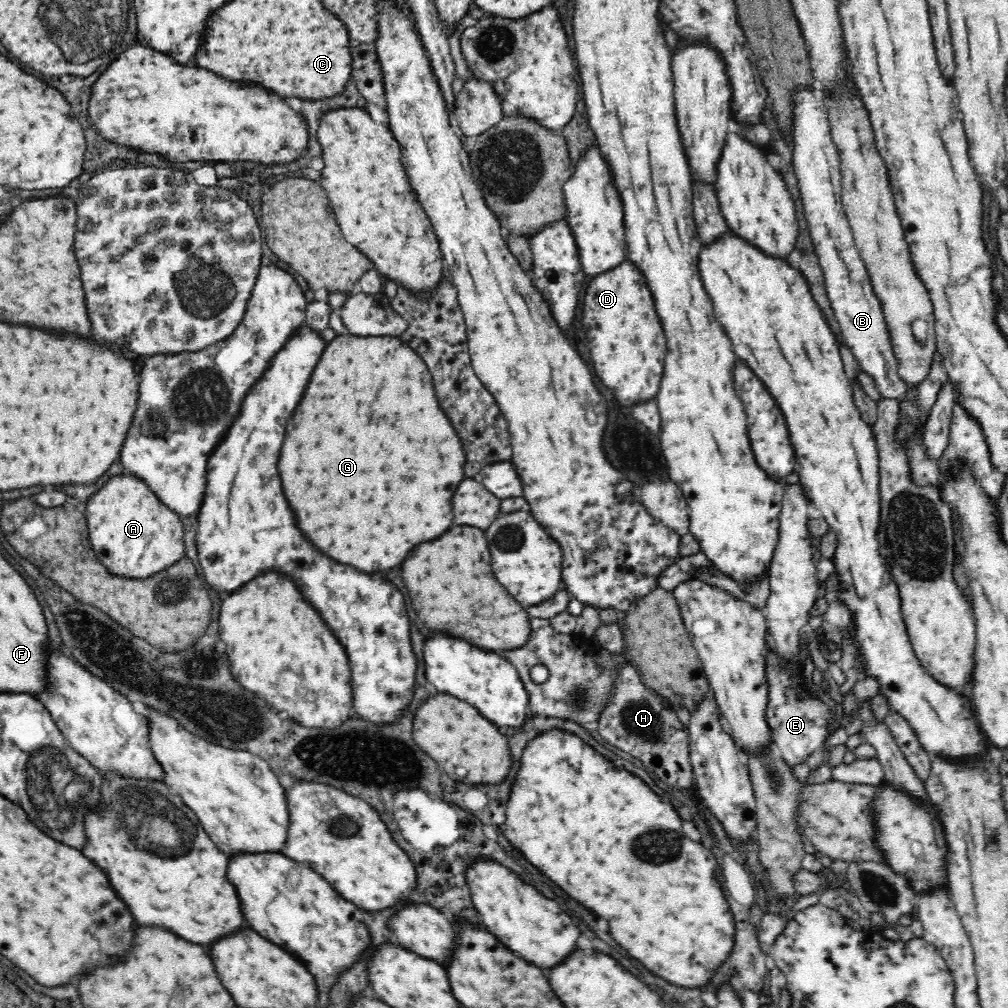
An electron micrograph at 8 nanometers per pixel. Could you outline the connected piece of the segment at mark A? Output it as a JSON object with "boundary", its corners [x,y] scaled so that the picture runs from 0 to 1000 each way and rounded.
{"boundary":[[[117,469],[107,474],[85,498],[86,529],[94,551],[110,568],[131,573],[143,573],[167,563],[183,549],[183,520],[179,509],[169,506],[159,497],[158,491],[138,471]]]}

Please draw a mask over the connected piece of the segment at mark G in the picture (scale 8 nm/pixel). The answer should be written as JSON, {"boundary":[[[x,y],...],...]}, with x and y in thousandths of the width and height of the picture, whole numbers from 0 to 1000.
{"boundary":[[[345,329],[333,331],[330,337],[324,339],[317,359],[310,369],[302,395],[286,419],[286,431],[284,431],[280,452],[278,452],[278,472],[282,478],[282,488],[290,498],[290,504],[296,506],[294,512],[298,516],[298,524],[302,526],[302,530],[306,530],[306,534],[310,534],[310,538],[313,538],[313,542],[317,542],[325,552],[337,558],[349,560],[355,565],[371,567],[371,565],[383,565],[391,560],[397,560],[405,552],[405,546],[409,546],[409,542],[417,540],[419,536],[429,536],[437,532],[440,526],[444,526],[444,522],[448,522],[448,492],[452,482],[460,474],[458,464],[460,464],[460,448],[458,448],[456,437],[452,435],[450,425],[446,423],[442,411],[437,407],[433,399],[429,371],[423,359],[405,341],[401,341],[397,333],[361,333]]]}

